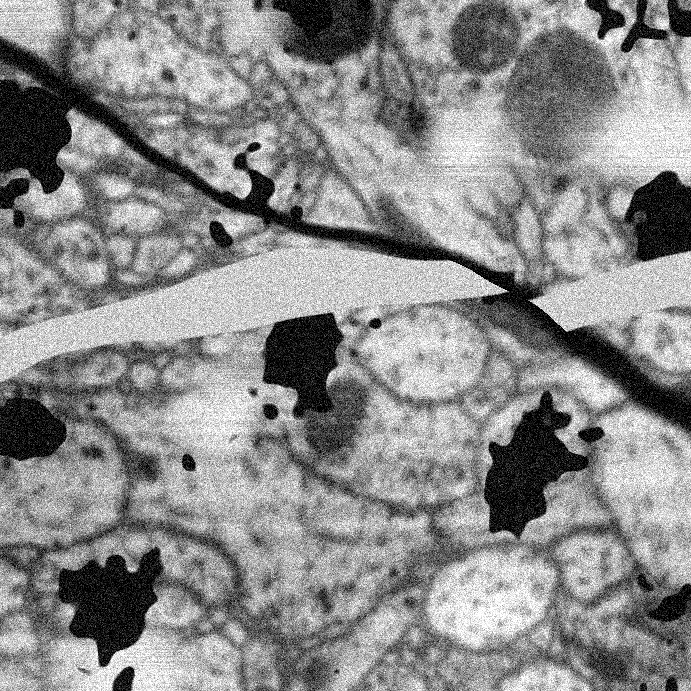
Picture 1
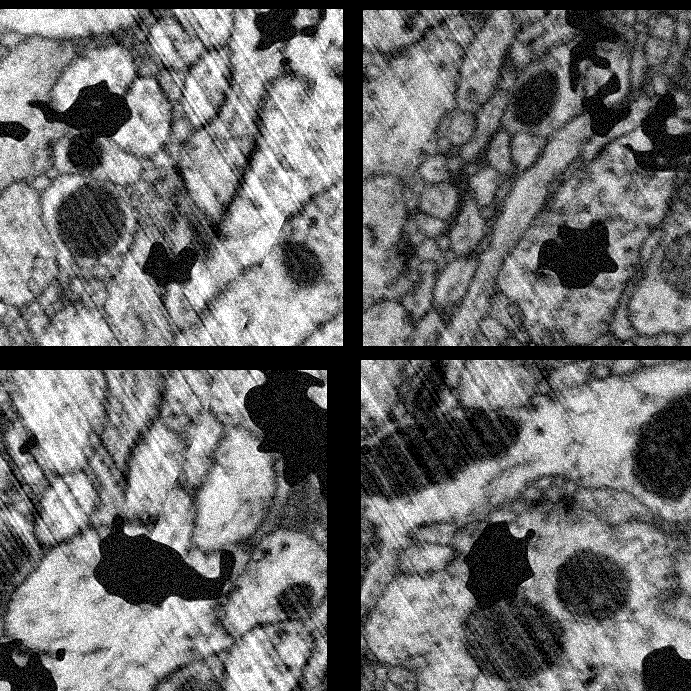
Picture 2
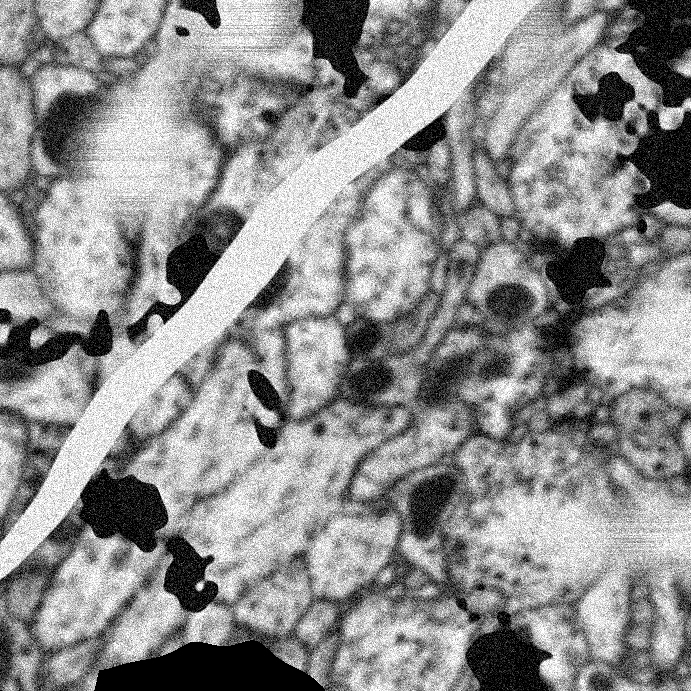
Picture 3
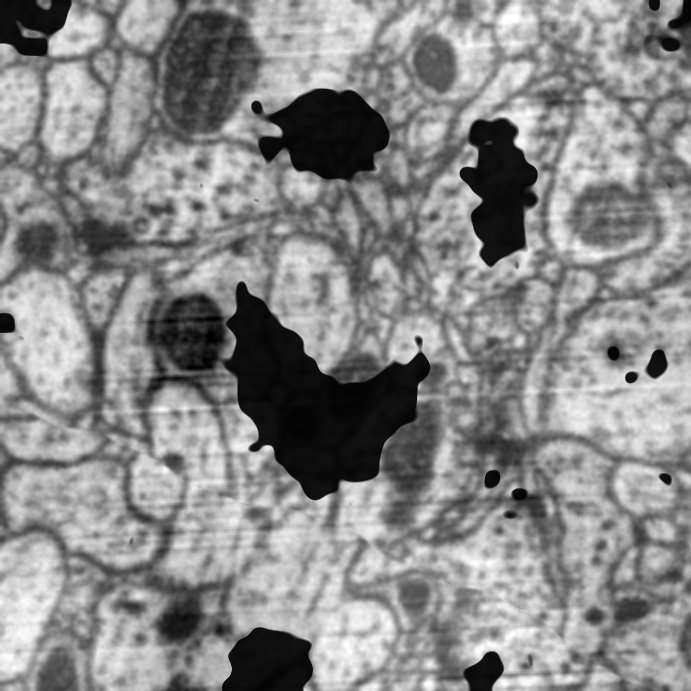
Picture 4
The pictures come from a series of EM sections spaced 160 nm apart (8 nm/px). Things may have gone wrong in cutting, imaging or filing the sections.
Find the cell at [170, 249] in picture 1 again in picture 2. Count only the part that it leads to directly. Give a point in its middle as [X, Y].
[497, 152]

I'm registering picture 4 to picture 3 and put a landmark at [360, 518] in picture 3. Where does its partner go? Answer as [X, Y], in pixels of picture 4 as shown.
[361, 629]

